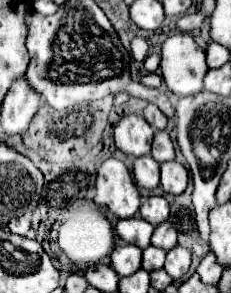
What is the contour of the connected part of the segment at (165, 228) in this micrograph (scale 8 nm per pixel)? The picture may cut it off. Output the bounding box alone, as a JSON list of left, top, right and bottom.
[152,221,176,251]

